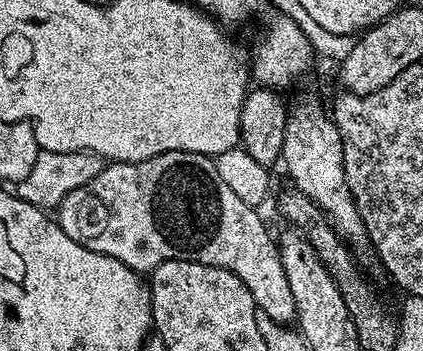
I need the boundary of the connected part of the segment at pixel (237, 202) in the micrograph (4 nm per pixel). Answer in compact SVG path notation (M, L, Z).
M166 151L162 155L154 155L145 161L118 161L105 164L101 173L92 180L91 185L83 189L70 191L70 195L66 195L66 199L62 199L62 203L55 210L54 220L62 227L62 231L66 231L66 235L70 235L70 239L74 239L74 243L78 243L90 251L98 251L102 255L110 255L114 259L126 263L128 267L136 270L141 275L151 274L153 269L157 269L159 265L167 261L197 261L210 267L222 267L226 271L238 275L238 279L242 279L242 283L246 283L250 295L256 301L257 310L264 317L265 315L268 316L267 320L269 322L295 322L296 308L294 307L294 294L290 291L290 279L286 279L286 271L282 267L282 259L280 258L277 242L274 240L274 233L272 237L267 223L256 213L259 212L253 206L242 203L242 199L238 199L238 195L234 195L234 191L230 191L230 187L226 187L226 183L222 183L222 175L218 175L216 163L213 158L203 157L200 153Z

